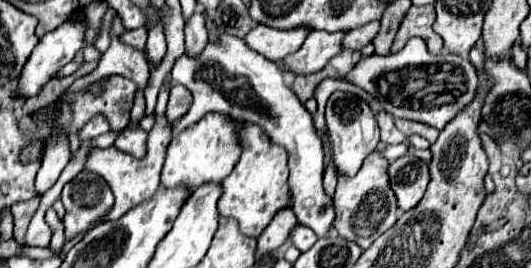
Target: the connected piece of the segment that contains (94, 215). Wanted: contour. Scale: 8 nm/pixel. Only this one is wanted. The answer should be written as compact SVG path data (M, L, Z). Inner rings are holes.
M85 170L65 184L61 200L65 206L63 222L67 240L101 224L115 204L107 182L101 176Z

